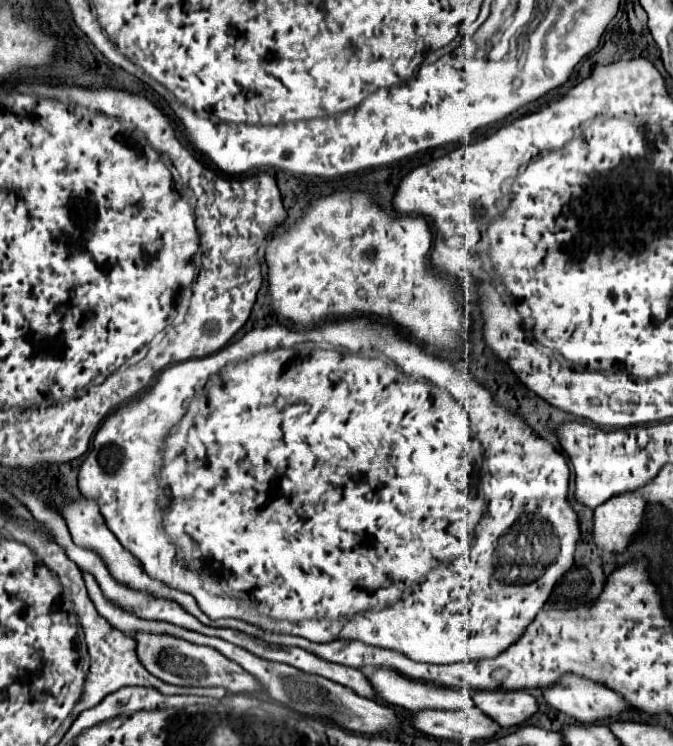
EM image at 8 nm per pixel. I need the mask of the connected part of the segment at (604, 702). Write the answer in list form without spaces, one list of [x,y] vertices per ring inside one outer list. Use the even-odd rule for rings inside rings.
[[[565,674],[565,678],[561,678],[555,686],[545,690],[545,700],[559,712],[575,718],[581,724],[593,724],[599,720],[613,720],[617,718],[621,712],[633,712],[633,708],[625,702],[625,698],[601,684],[589,682],[587,678],[579,678],[575,674]]]

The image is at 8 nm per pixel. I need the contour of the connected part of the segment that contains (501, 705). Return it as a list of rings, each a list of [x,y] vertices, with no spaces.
[[[475,692],[475,706],[503,728],[515,728],[539,712],[537,700],[529,692]]]

